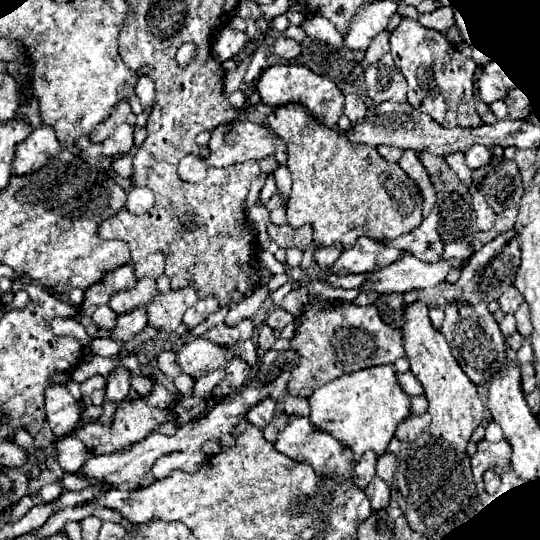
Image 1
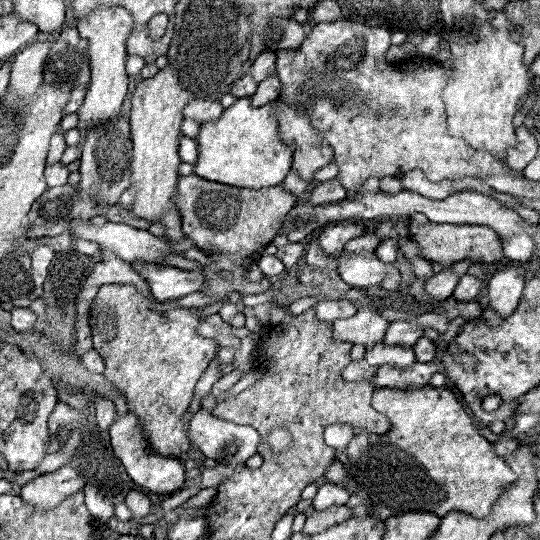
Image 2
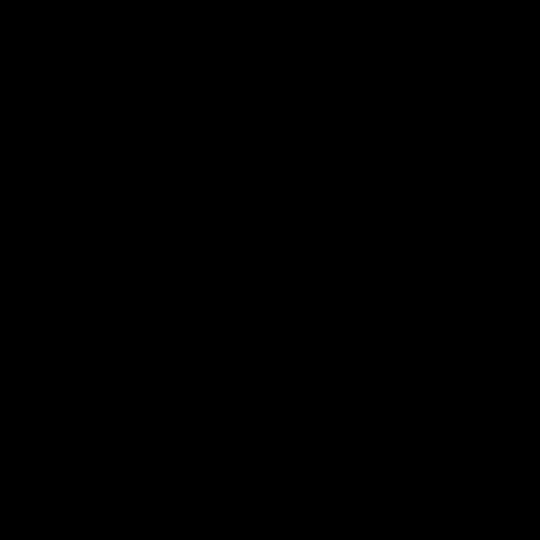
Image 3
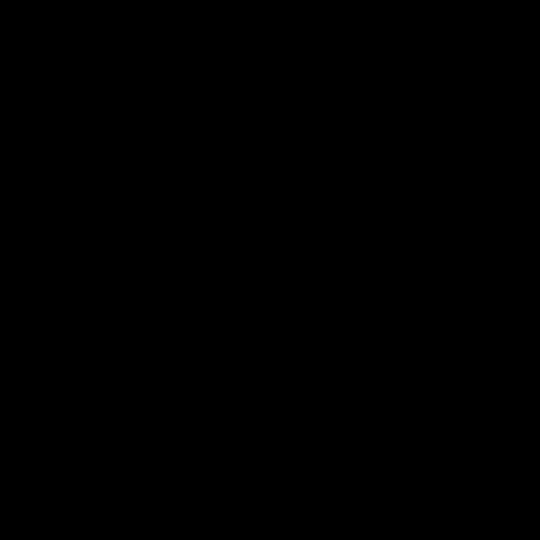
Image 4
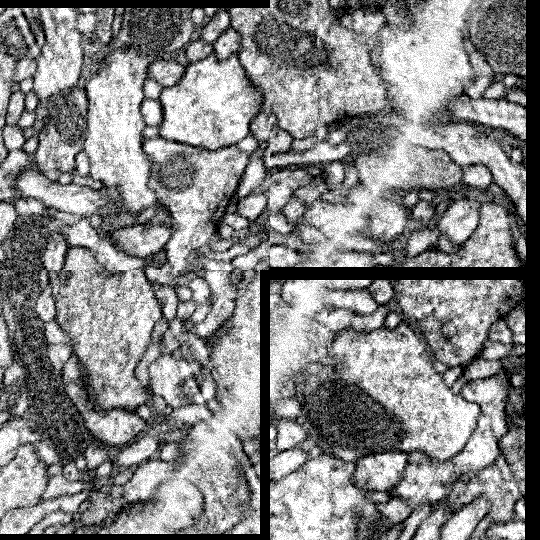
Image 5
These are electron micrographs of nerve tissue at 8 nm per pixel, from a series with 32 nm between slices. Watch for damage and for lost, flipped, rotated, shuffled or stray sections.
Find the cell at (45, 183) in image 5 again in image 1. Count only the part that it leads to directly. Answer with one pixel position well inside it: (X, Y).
(407, 272)

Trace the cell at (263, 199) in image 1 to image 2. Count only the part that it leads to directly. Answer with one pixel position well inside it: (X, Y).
(230, 380)

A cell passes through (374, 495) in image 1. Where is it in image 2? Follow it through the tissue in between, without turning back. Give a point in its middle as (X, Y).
(265, 66)

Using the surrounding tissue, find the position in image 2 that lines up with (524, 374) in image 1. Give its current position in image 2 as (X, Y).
(80, 102)

